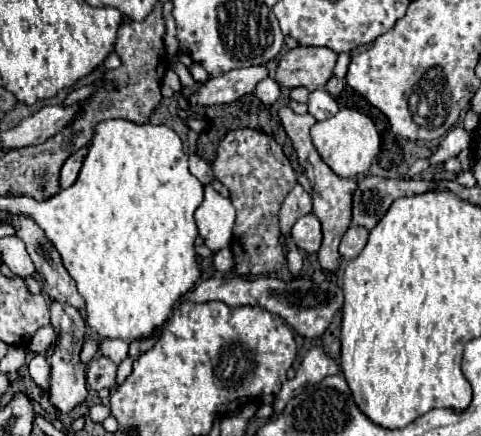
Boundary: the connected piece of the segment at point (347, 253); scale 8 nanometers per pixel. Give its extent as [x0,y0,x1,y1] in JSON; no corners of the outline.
[338,225,368,261]

